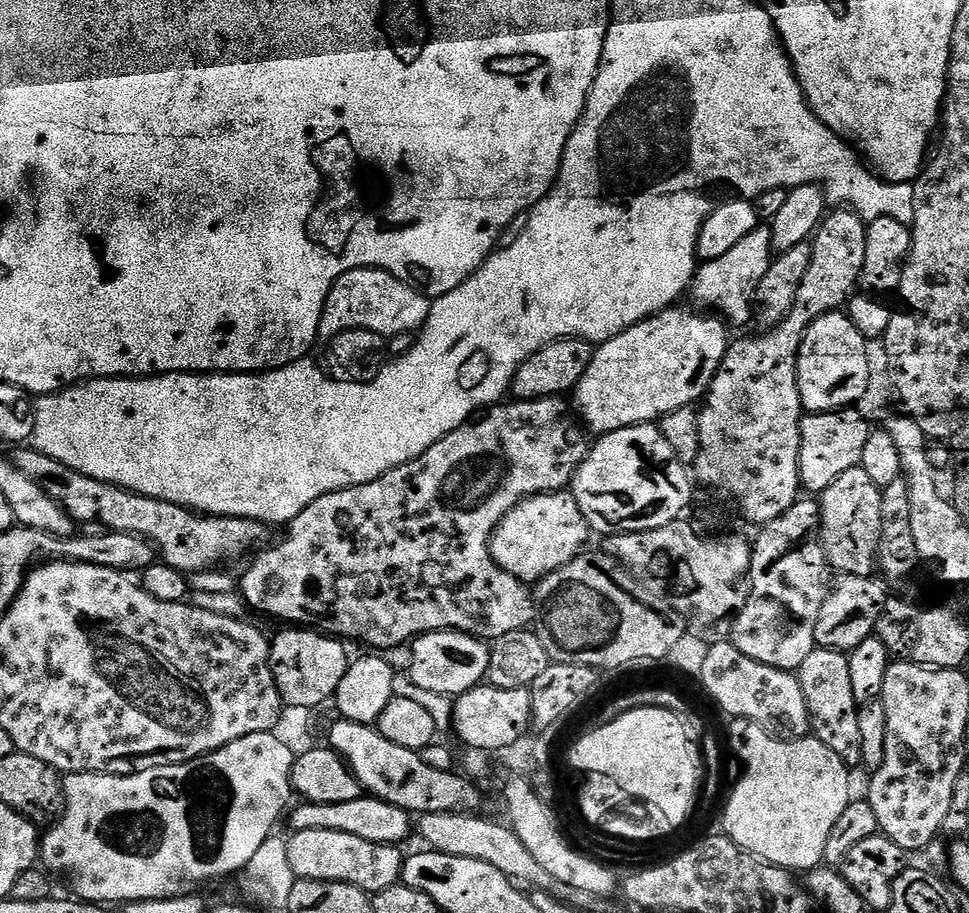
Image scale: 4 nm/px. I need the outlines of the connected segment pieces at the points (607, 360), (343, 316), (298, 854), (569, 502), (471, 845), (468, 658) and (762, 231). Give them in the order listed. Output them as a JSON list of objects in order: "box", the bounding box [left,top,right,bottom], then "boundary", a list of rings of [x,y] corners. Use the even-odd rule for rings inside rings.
[{"box":[574,307,730,434],"boundary":[[[680,307],[665,308],[664,311],[649,316],[648,319],[630,326],[622,334],[603,341],[593,351],[590,366],[574,389],[574,397],[576,396],[581,410],[584,411],[583,423],[589,429],[594,428],[596,433],[603,434],[635,424],[651,424],[674,410],[695,405],[707,393],[714,374],[728,352],[730,335],[728,336],[726,330],[727,325],[719,315],[697,310],[695,307]]]},{"box":[315,268,431,347],"boundary":[[[355,268],[347,271],[327,295],[315,345],[329,347],[338,334],[354,328],[368,329],[387,338],[412,330],[416,332],[423,327],[430,308],[431,299],[423,291],[384,268]]]},{"box":[287,830,406,894],"boundary":[[[342,830],[292,832],[287,842],[290,867],[294,869],[297,880],[350,882],[350,886],[358,886],[369,894],[375,894],[401,883],[404,875],[406,856],[394,844],[366,842],[366,838],[358,838],[358,834],[346,834]]]},{"box":[494,491,589,582],"boundary":[[[567,491],[528,496],[506,514],[497,528],[494,550],[508,572],[525,582],[543,581],[585,551],[589,517]]]},{"box":[418,812,554,893],"boundary":[[[429,812],[418,820],[418,832],[424,835],[425,845],[431,846],[442,854],[454,854],[462,858],[478,858],[482,862],[490,862],[502,874],[513,882],[529,880],[539,891],[551,893],[554,882],[538,862],[534,862],[534,854],[522,846],[522,838],[507,823],[499,824],[496,820],[487,820],[481,814],[466,812]]]},{"box":[406,632,490,696],"boundary":[[[426,632],[411,641],[411,648],[412,657],[408,660],[406,675],[425,690],[434,690],[434,694],[461,696],[488,675],[490,647],[481,637],[466,632]]]},{"box":[690,224,773,326],"boundary":[[[761,224],[750,234],[746,234],[733,249],[719,258],[705,260],[697,267],[690,285],[690,296],[697,300],[697,305],[716,314],[722,313],[731,325],[734,323],[742,326],[749,322],[751,316],[753,319],[758,286],[761,285],[762,277],[772,265],[773,259],[771,227]]]}]

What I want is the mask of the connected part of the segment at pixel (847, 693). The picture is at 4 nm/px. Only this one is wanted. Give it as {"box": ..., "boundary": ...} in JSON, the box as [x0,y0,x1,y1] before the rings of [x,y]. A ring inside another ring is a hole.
{"box":[798,648,862,766],"boundary":[[[813,648],[810,654],[806,654],[806,659],[802,661],[802,666],[798,669],[798,684],[800,680],[800,692],[804,695],[804,704],[808,707],[808,712],[812,715],[811,735],[817,740],[821,740],[838,758],[842,758],[849,766],[859,765],[862,761],[862,734],[858,726],[858,705],[854,698],[854,690],[850,683],[850,662],[847,655],[833,648]]]}

